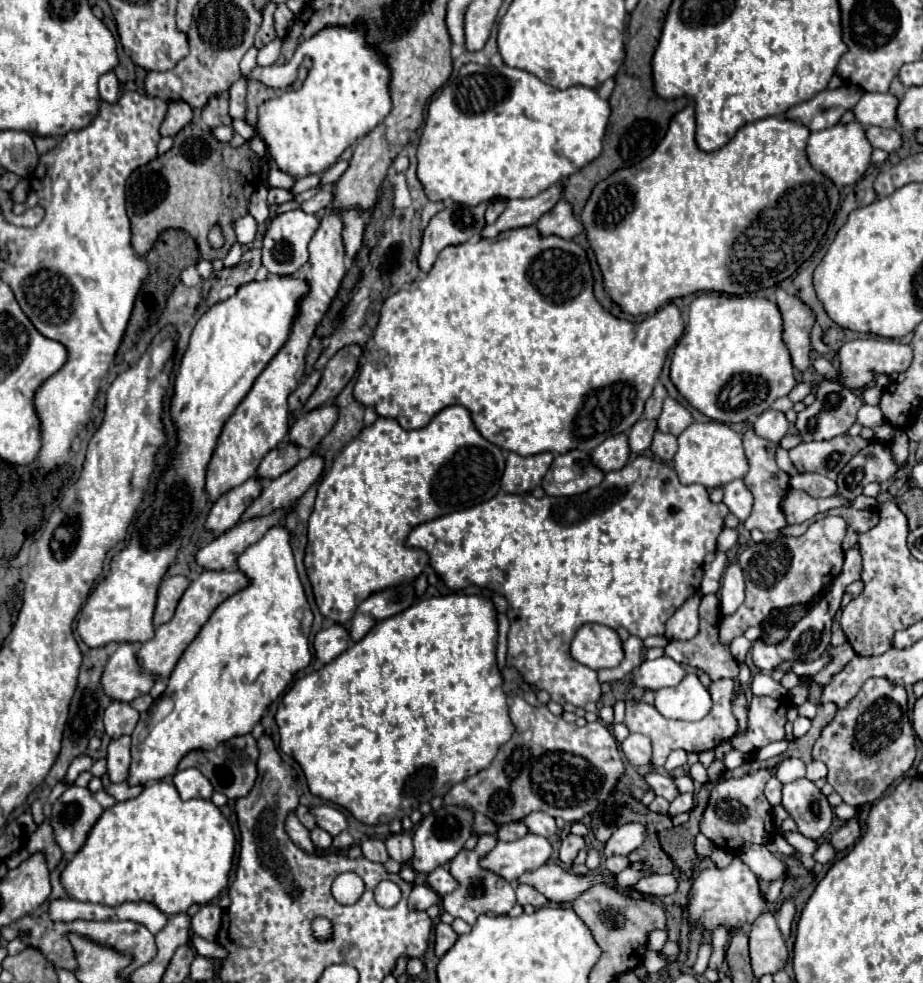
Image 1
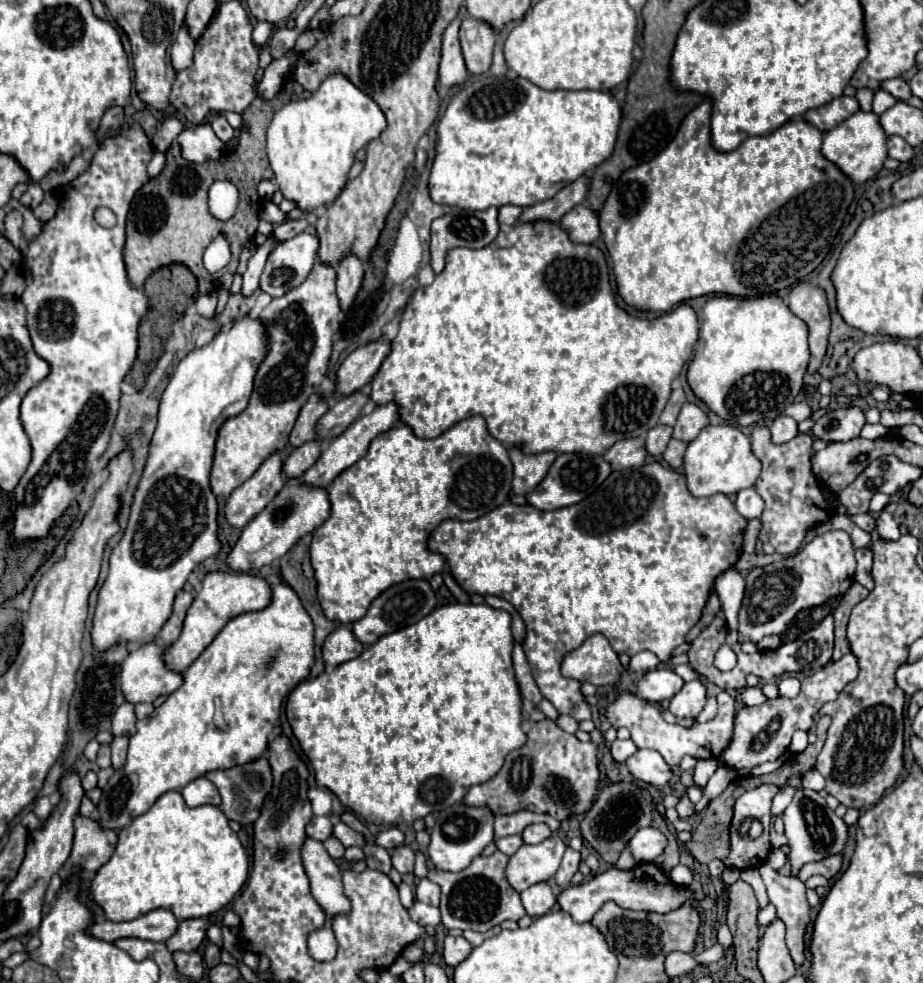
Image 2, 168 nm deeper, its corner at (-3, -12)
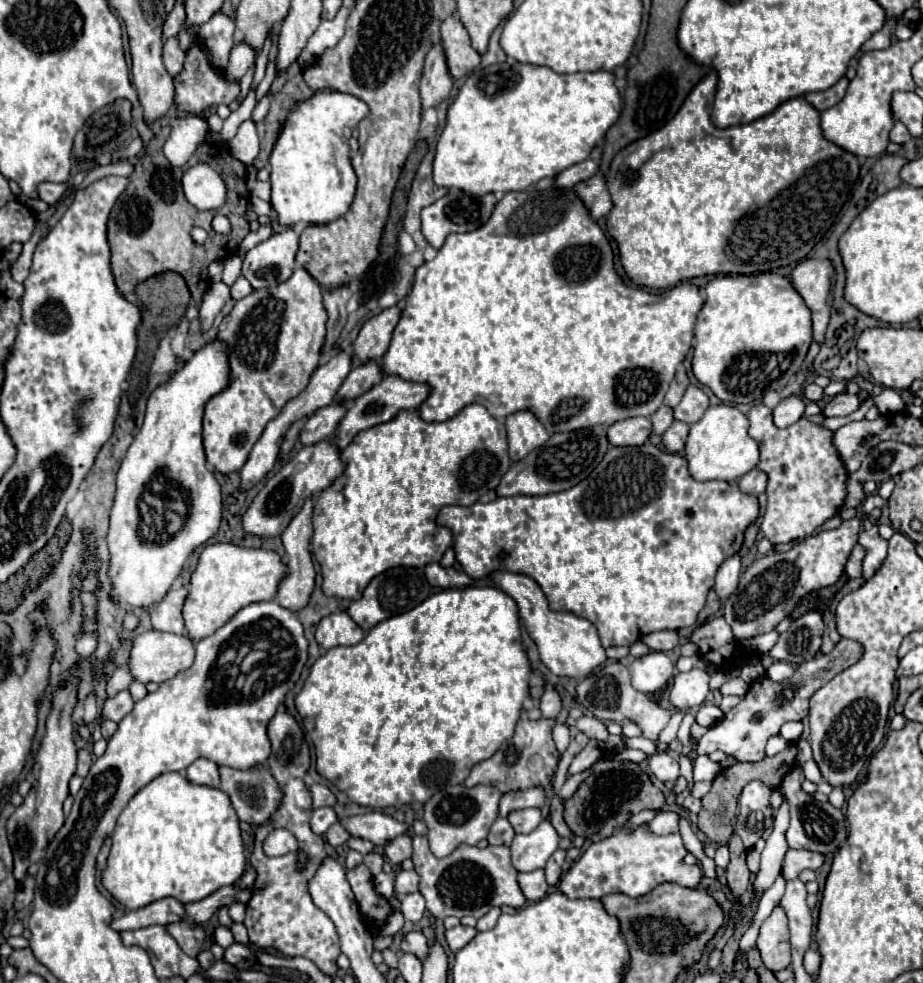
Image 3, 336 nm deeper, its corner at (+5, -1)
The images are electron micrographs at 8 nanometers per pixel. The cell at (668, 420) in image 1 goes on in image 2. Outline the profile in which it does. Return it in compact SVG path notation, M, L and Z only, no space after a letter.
M685 404L679 418L677 418L677 424L675 424L675 432L673 436L677 440L685 440L685 442L691 442L699 436L699 432L709 424L709 418L707 414L697 406L697 404Z

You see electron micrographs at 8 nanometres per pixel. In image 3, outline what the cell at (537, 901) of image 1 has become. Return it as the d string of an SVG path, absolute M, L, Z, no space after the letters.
M535 869L535 871L529 871L529 873L519 873L517 881L519 881L519 887L521 887L523 895L527 897L527 901L539 901L547 895L549 885L545 881L543 869Z

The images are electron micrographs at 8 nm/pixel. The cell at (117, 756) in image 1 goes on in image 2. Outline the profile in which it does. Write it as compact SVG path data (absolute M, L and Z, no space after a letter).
M117 736L113 738L111 742L111 758L113 758L113 768L121 768L125 764L125 756L127 756L127 744L129 744L129 738L127 736Z

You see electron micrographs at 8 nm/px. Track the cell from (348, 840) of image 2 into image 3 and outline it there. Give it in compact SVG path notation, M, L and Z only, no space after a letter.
M365 813L365 815L355 815L355 817L345 817L339 819L339 823L343 825L343 829L353 835L353 837L361 837L367 839L371 843L375 843L377 847L389 843L391 839L403 835L407 831L407 823L401 823L397 819L393 819L391 815L385 813Z

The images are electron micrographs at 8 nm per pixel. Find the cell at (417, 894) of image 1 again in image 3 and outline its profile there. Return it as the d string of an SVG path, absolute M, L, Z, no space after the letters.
M409 893L405 897L401 897L401 913L405 915L407 921L417 923L423 913L425 913L425 899L421 893Z

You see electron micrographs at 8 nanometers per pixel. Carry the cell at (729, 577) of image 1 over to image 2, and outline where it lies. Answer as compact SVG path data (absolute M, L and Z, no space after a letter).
M729 568L725 574L721 574L717 578L715 590L719 594L721 600L721 608L725 612L727 624L729 624L729 632L737 632L737 612L745 594L745 580L739 574L737 568Z

